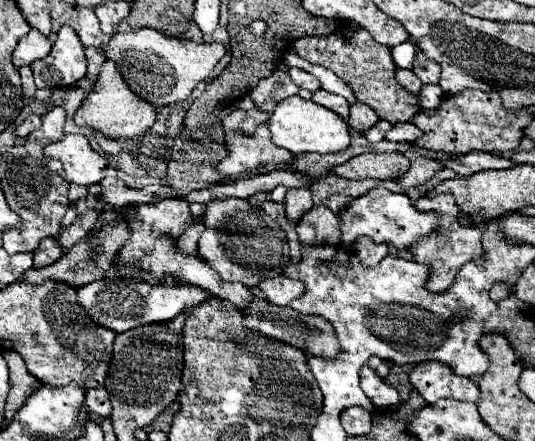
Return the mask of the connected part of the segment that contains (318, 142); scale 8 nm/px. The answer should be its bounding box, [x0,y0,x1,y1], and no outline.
[268,96,350,154]

